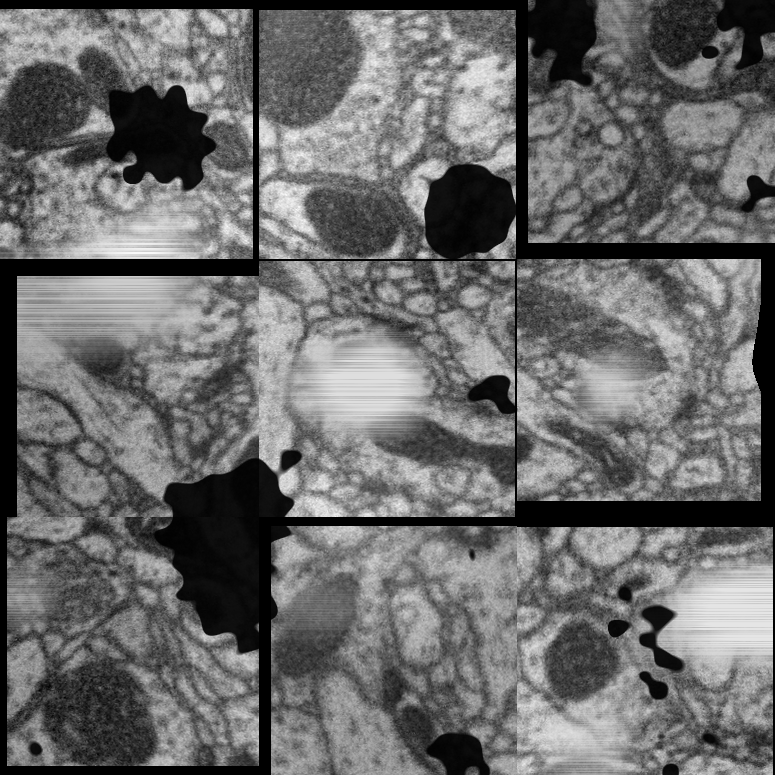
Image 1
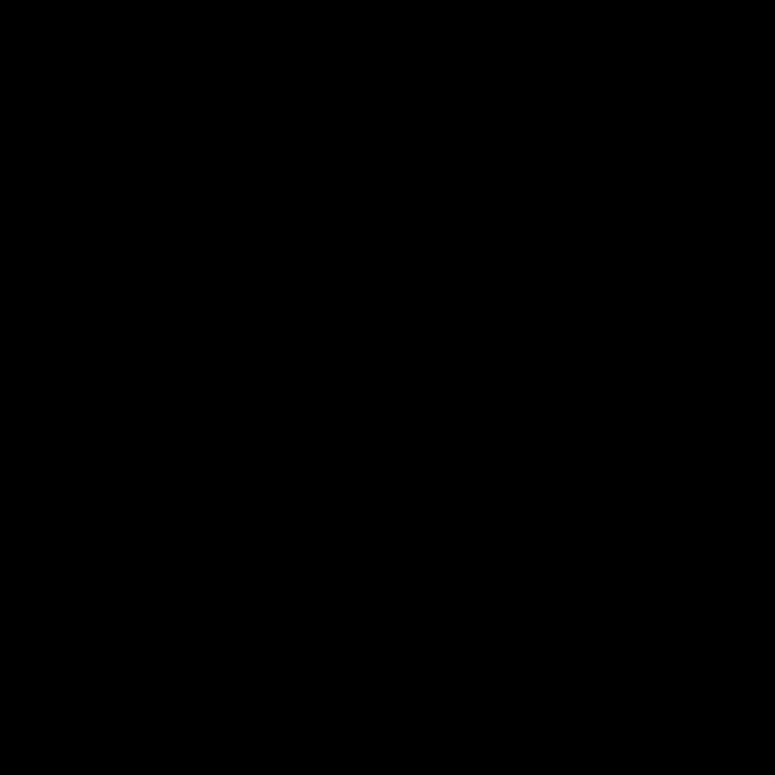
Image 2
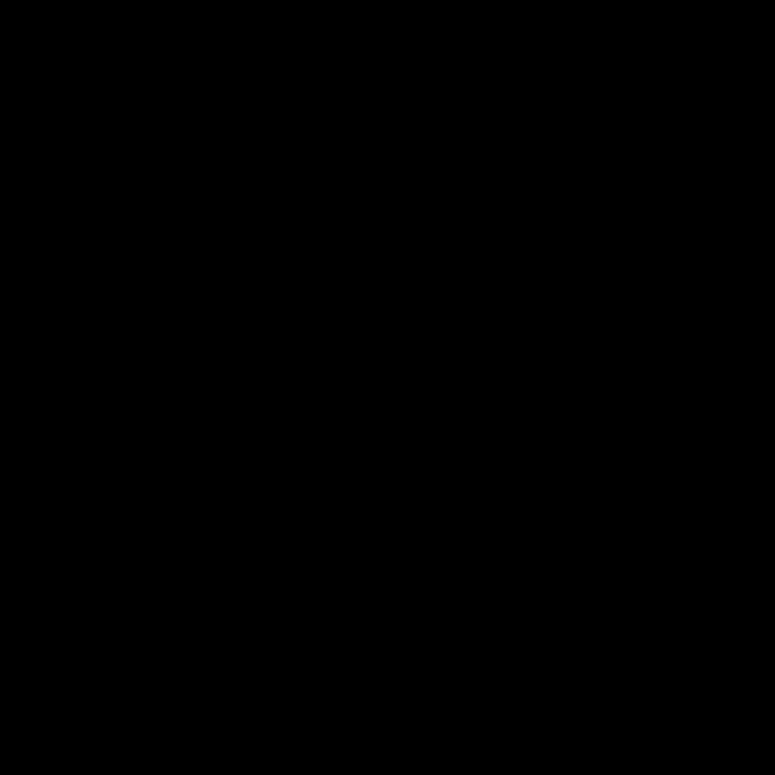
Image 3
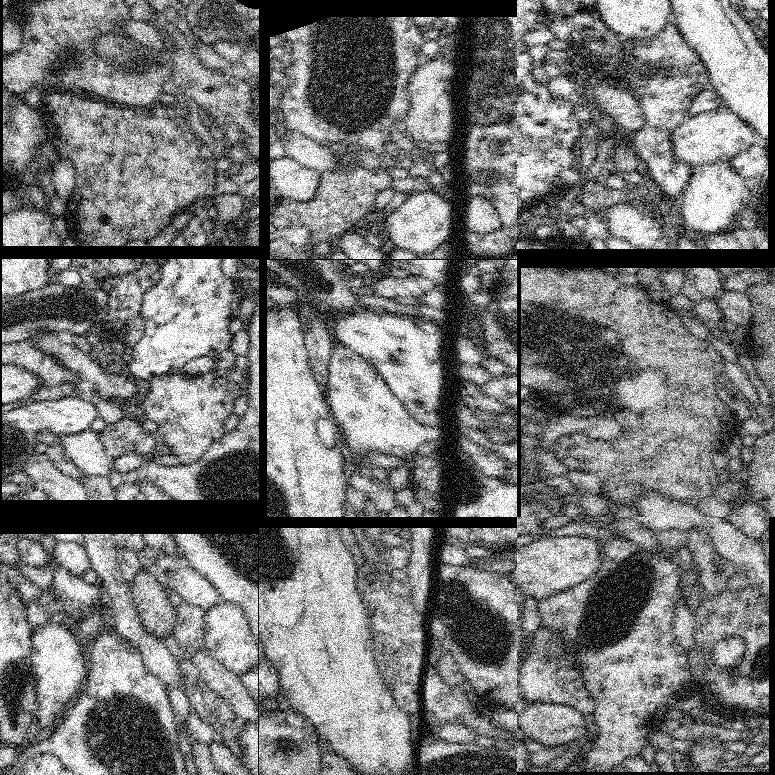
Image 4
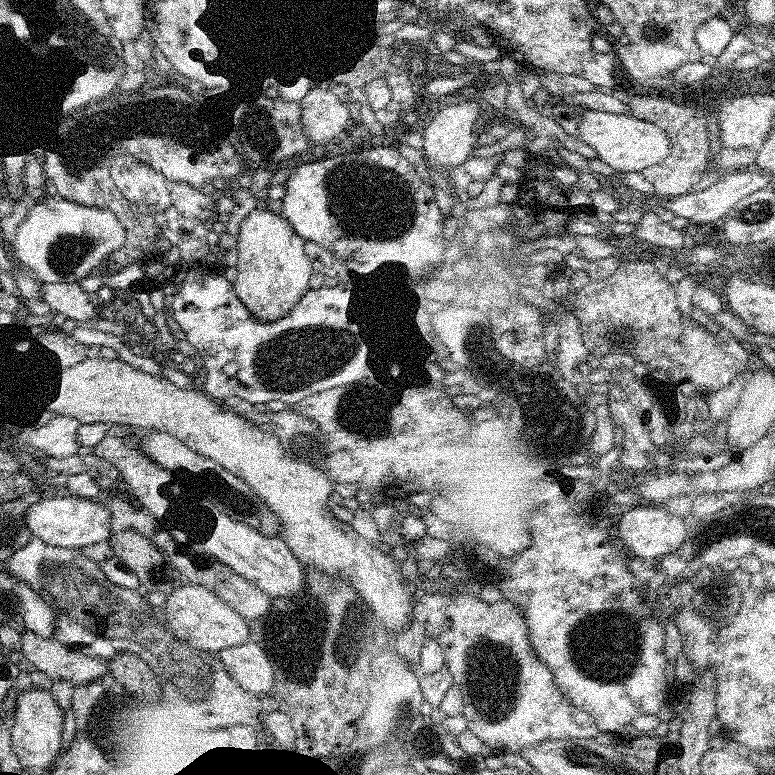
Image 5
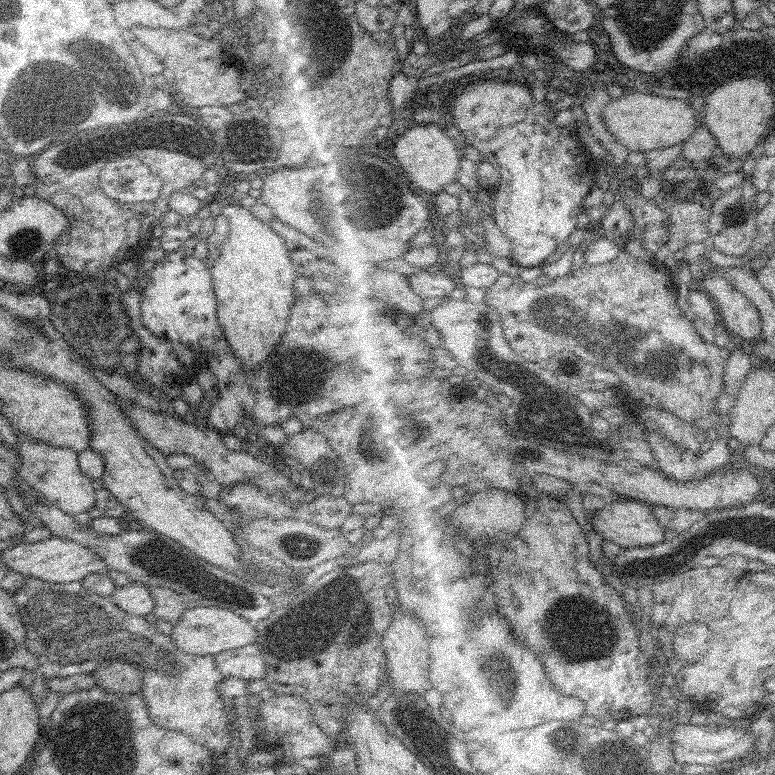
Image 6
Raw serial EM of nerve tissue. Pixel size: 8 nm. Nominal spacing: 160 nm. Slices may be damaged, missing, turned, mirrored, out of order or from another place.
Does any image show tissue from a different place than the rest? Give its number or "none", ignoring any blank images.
none

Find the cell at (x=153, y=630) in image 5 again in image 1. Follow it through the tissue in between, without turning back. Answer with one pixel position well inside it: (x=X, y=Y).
(x=79, y=595)

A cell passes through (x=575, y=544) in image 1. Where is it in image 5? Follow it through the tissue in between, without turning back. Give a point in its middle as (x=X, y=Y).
(x=651, y=533)

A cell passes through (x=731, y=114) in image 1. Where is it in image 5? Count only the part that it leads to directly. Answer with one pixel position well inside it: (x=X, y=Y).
(x=630, y=143)

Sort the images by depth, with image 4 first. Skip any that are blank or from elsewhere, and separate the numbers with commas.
4, 1, 6, 5

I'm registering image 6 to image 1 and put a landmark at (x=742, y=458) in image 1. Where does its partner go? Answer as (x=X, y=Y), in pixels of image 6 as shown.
(x=772, y=487)

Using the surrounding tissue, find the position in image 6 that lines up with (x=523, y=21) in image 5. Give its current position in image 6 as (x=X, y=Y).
(x=512, y=13)

